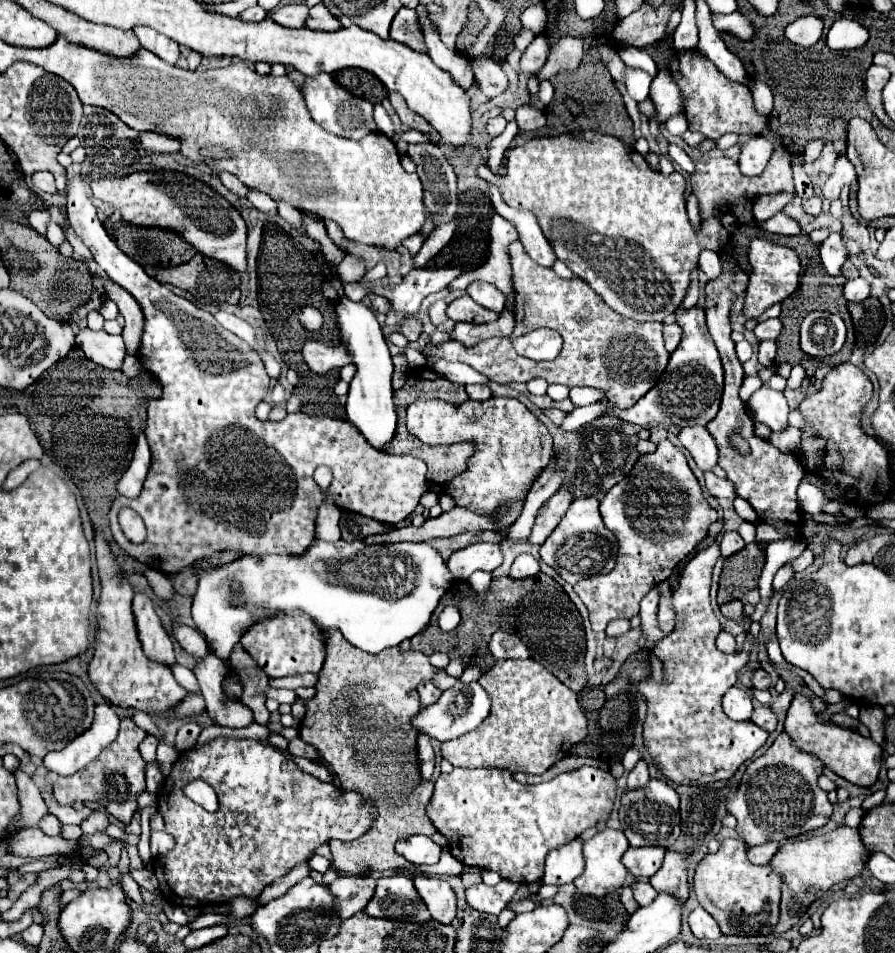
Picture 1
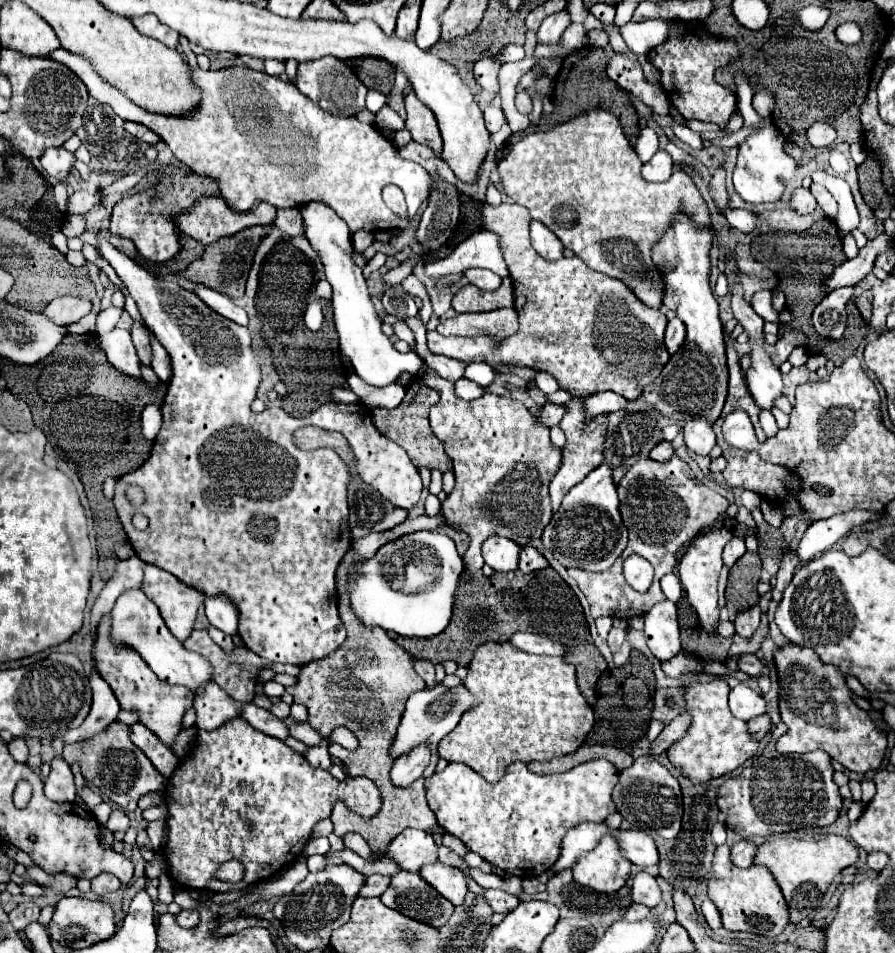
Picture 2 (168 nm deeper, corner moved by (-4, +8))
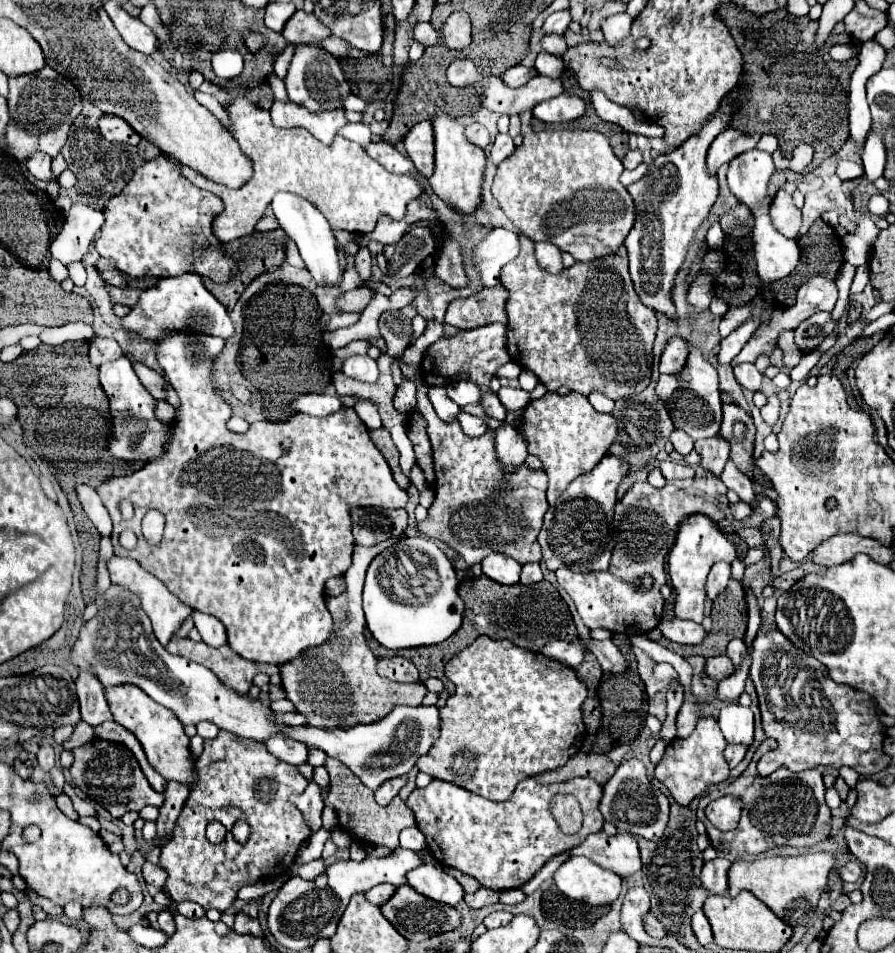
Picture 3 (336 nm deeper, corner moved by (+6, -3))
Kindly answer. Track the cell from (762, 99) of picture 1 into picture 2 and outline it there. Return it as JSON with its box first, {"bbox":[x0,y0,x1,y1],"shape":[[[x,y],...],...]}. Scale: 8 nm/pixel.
{"bbox":[753,92,773,116],"shape":[[[757,92],[755,96],[753,96],[753,108],[755,108],[755,112],[759,114],[759,116],[771,116],[771,112],[773,112],[773,96],[769,94],[769,96],[765,96],[765,92]]]}

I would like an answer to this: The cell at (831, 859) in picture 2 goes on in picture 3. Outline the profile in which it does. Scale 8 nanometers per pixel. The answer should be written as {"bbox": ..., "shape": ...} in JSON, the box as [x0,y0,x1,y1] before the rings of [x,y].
{"bbox":[729,851,837,927],"shape":[[[811,851],[793,857],[765,857],[755,861],[733,861],[729,869],[729,895],[735,897],[741,889],[747,889],[789,927],[805,927],[815,915],[819,895],[827,885],[829,871],[835,867],[837,857],[831,851]]]}

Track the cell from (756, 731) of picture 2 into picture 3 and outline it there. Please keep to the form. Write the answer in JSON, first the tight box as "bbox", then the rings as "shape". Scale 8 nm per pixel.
{"bbox":[725,745,747,769],"shape":[[[727,745],[727,749],[725,749],[725,759],[731,763],[729,767],[731,767],[731,769],[737,767],[737,765],[741,763],[741,759],[745,757],[745,753],[747,753],[747,745]]]}

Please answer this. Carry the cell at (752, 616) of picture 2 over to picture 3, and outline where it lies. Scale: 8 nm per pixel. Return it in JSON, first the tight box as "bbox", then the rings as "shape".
{"bbox":[727,639,745,667],"shape":[[[733,639],[733,641],[729,641],[729,645],[727,645],[727,657],[735,663],[735,667],[739,667],[739,663],[741,663],[741,659],[745,657],[745,643],[743,643],[743,639]]]}

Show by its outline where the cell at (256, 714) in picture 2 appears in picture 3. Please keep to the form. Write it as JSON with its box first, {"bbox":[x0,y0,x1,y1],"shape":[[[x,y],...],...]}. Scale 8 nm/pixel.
{"bbox":[263,735,307,765],"shape":[[[273,735],[273,739],[269,737],[267,741],[263,741],[263,745],[267,747],[267,751],[271,755],[275,755],[277,759],[291,763],[291,765],[299,765],[307,761],[307,745],[287,737],[287,735]]]}

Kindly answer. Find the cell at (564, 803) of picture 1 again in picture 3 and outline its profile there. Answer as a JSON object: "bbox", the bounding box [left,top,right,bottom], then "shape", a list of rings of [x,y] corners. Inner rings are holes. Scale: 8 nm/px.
{"bbox":[407,777,603,891],"shape":[[[577,777],[565,783],[555,783],[555,785],[537,785],[535,779],[523,779],[517,783],[513,795],[507,801],[495,803],[485,797],[479,797],[459,785],[447,783],[447,781],[437,781],[433,779],[425,789],[415,789],[407,797],[407,805],[413,809],[417,827],[427,839],[427,849],[435,855],[435,859],[447,867],[455,867],[471,877],[475,877],[483,887],[495,889],[495,891],[505,891],[505,889],[519,889],[523,887],[551,857],[565,853],[573,849],[577,843],[581,843],[587,835],[597,833],[603,829],[603,815],[599,811],[599,799],[601,799],[603,787],[587,777]],[[555,795],[573,795],[583,811],[583,827],[575,835],[567,835],[559,829],[555,817],[551,815],[551,799]]]}

